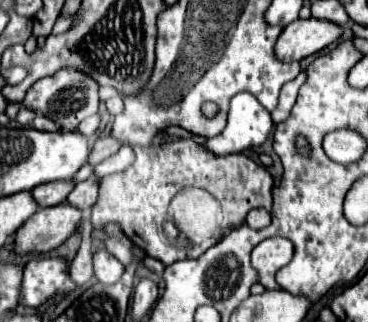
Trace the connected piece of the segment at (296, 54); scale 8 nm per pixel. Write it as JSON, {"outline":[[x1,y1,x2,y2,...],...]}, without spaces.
{"outline":[[296,19,286,25,276,41,276,55,282,63,300,61,328,47,342,35,342,27,320,19]]}

